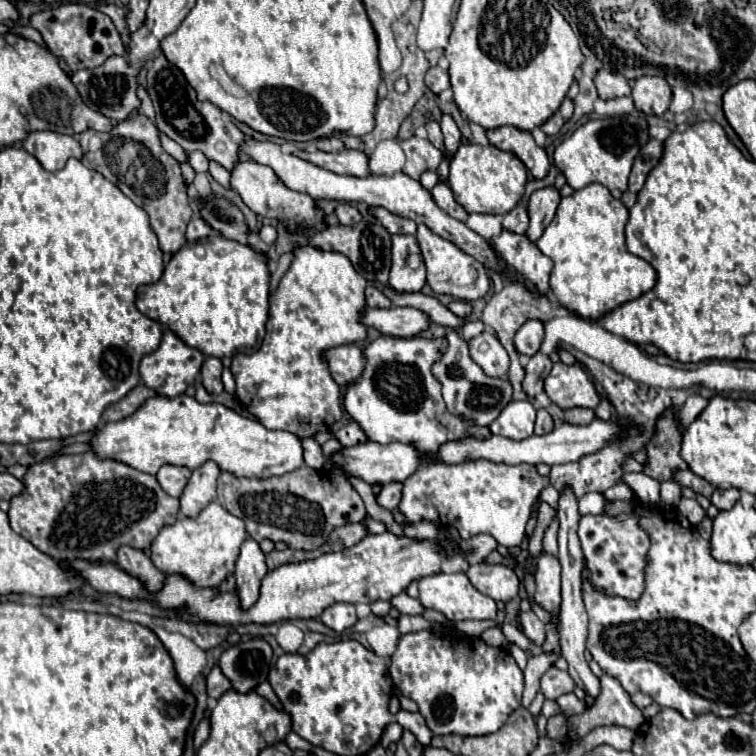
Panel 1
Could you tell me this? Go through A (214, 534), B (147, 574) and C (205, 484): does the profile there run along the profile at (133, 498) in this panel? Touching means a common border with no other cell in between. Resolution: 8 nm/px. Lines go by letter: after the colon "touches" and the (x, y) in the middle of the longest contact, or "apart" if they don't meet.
A: touches (161, 528)
B: touches (129, 546)
C: touches (179, 506)

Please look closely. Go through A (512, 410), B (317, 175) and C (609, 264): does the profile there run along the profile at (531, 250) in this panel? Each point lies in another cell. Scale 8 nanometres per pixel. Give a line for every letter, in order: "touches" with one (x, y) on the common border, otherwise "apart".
A: apart
B: touches (513, 267)
C: touches (552, 265)

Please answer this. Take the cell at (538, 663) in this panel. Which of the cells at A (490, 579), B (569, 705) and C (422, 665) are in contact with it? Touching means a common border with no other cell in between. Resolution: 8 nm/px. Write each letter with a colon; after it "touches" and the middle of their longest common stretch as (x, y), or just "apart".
A: apart
B: apart
C: touches (524, 687)

